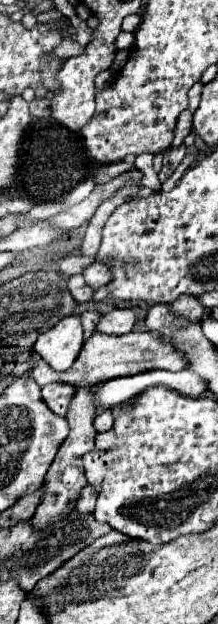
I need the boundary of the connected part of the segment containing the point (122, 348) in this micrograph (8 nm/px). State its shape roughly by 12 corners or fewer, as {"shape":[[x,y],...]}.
{"shape":[[94,332],[72,368],[36,360],[30,376],[76,388],[186,364],[154,334]]}

